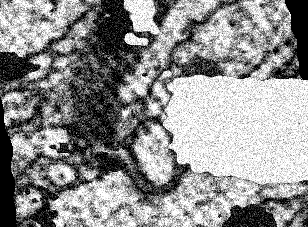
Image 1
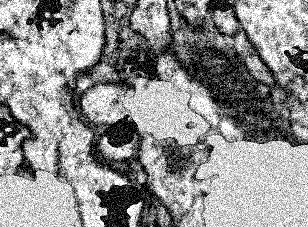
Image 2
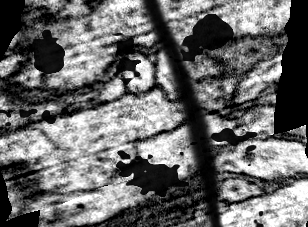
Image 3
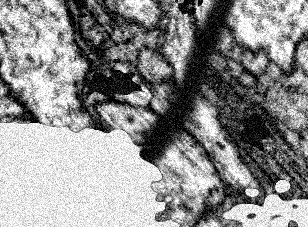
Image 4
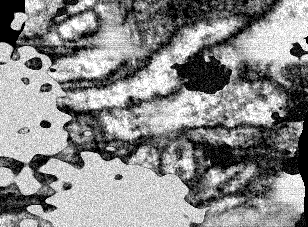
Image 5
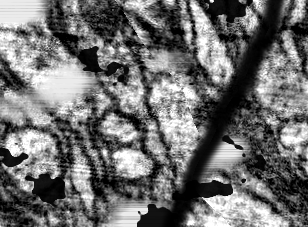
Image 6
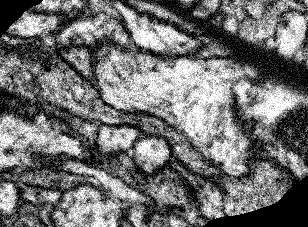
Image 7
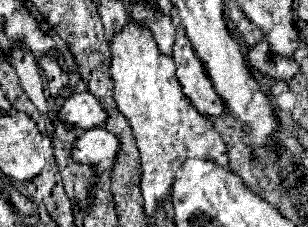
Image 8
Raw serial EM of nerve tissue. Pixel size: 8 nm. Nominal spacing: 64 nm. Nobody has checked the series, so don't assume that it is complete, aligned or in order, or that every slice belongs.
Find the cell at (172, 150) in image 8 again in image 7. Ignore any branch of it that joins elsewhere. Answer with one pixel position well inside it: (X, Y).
(190, 85)

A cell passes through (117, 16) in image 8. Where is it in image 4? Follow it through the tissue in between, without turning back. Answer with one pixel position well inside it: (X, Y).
(153, 67)

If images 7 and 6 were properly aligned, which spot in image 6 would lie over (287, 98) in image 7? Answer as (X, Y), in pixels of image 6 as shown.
(203, 210)

